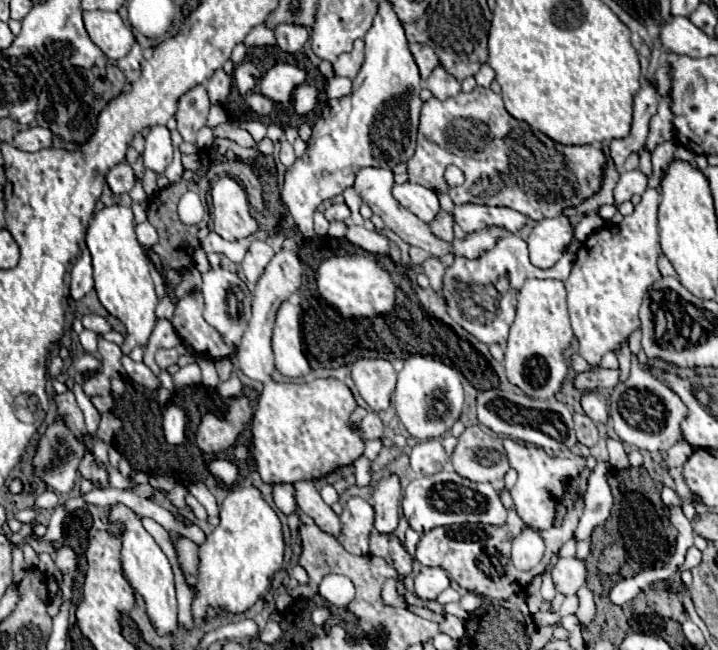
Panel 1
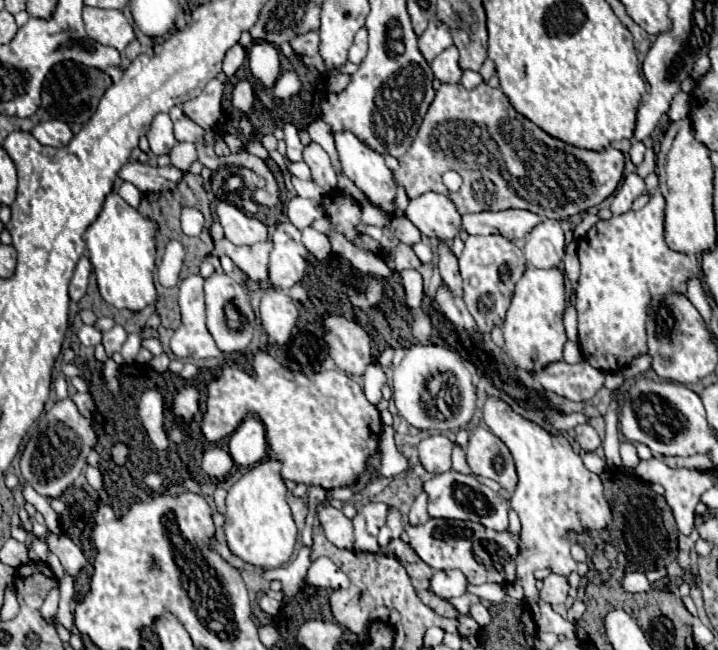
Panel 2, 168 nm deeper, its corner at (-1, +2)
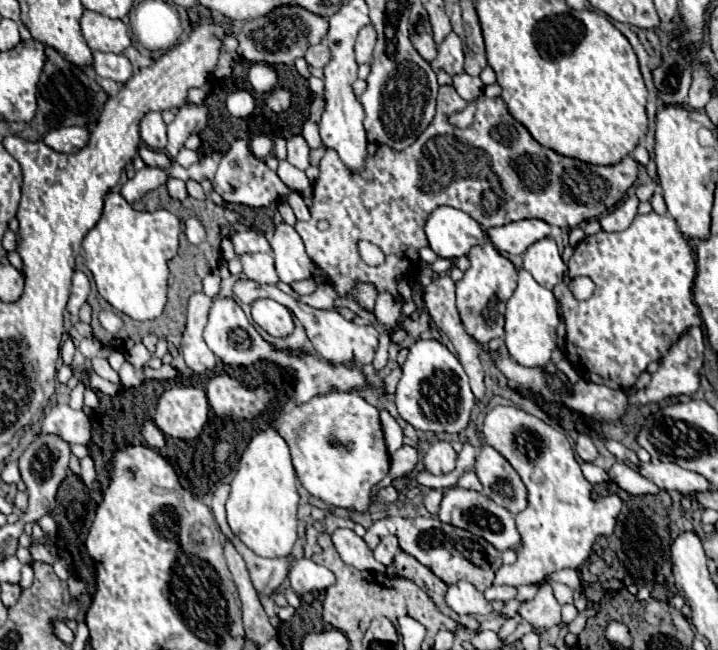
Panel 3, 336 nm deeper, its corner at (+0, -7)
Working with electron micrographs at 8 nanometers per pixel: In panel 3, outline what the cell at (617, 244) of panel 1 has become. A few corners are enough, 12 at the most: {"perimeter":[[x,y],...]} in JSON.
{"perimeter":[[676,220],[586,236],[554,292],[566,358],[632,388],[702,324]]}

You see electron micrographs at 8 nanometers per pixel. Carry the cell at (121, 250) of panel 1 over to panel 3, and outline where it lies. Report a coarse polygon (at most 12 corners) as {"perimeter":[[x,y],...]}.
{"perimeter":[[104,196],[82,250],[100,296],[158,318],[180,220]]}

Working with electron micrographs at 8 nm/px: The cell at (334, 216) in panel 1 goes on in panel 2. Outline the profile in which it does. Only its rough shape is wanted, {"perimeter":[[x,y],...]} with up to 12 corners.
{"perimeter":[[361,203],[361,221],[377,227],[389,219],[373,205]]}

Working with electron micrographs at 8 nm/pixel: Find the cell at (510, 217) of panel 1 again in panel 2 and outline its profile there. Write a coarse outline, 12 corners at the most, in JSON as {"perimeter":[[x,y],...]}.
{"perimeter":[[523,209],[467,213],[469,235],[525,237],[541,221]]}

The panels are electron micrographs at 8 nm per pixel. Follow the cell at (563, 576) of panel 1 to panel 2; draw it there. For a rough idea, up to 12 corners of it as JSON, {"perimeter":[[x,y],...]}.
{"perimeter":[[551,573],[541,587],[541,599],[557,605],[569,595],[565,575]]}

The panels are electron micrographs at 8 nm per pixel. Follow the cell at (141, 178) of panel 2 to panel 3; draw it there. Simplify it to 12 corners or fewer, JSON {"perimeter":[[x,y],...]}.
{"perimeter":[[178,178],[168,180],[168,192],[176,200],[188,198],[186,184]]}

